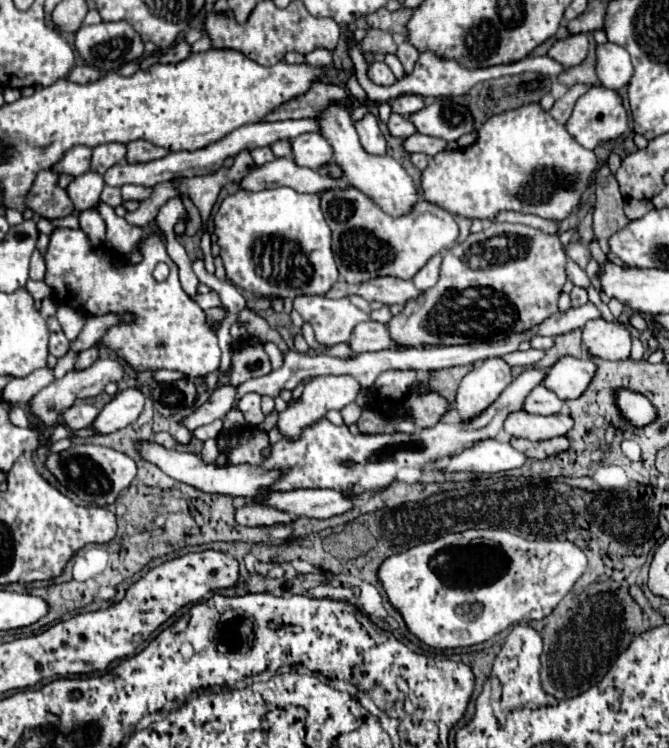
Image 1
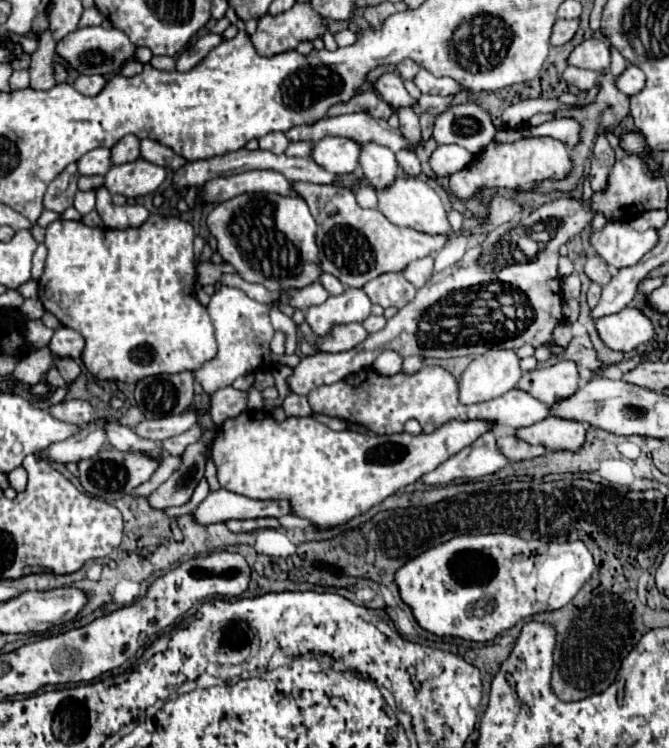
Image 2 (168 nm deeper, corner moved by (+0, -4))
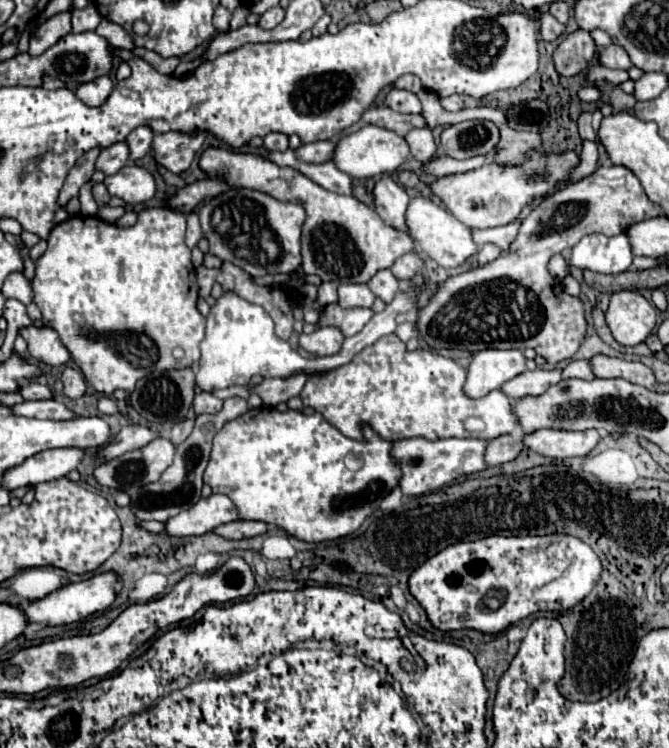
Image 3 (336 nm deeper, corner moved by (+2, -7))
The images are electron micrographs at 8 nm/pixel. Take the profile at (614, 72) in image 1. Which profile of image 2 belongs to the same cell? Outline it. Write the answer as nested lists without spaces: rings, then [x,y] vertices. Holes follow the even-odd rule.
[[[628,64],[626,70],[620,76],[616,76],[616,88],[620,92],[624,92],[626,96],[638,94],[644,88],[644,82],[646,82],[644,72],[640,68],[636,68],[634,64]]]

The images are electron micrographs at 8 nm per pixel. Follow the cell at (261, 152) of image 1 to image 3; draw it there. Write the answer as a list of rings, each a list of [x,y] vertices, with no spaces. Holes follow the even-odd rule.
[[[270,133],[264,137],[264,147],[268,151],[286,151],[288,149],[288,135]]]

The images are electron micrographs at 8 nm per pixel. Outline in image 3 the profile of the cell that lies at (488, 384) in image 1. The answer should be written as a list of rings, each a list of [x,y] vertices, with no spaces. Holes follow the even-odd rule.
[[[486,349],[478,351],[468,365],[466,395],[484,397],[492,389],[500,389],[508,379],[526,371],[526,357],[518,349]]]

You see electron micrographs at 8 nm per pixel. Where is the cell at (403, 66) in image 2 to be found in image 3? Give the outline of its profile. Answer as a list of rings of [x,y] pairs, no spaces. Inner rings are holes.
[[[402,75],[396,83],[394,83],[396,89],[406,89],[406,91],[412,91],[412,93],[418,93],[422,89],[422,83],[416,75]]]

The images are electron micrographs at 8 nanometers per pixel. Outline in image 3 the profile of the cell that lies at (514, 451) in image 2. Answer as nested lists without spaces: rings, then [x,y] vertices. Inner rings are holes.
[[[502,435],[488,441],[486,447],[486,465],[502,465],[512,461],[522,451],[522,441],[514,439],[512,435]]]

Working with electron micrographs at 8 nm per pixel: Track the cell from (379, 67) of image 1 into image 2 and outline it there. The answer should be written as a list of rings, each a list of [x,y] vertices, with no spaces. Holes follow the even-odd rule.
[[[386,72],[382,74],[374,88],[378,90],[378,94],[394,108],[402,108],[402,106],[414,106],[416,100],[406,92],[404,84],[402,84],[402,78],[396,74],[396,72]]]

